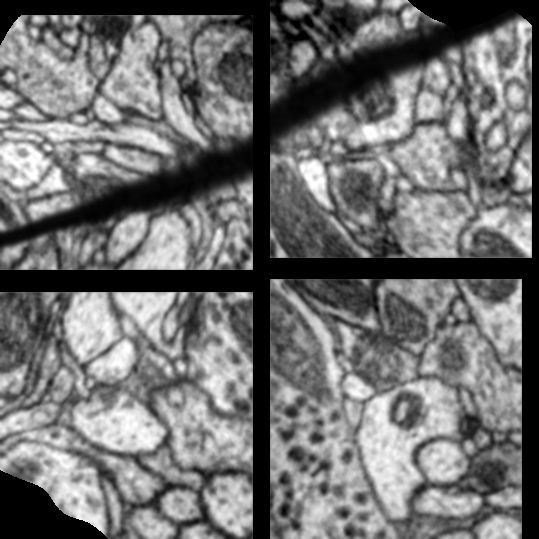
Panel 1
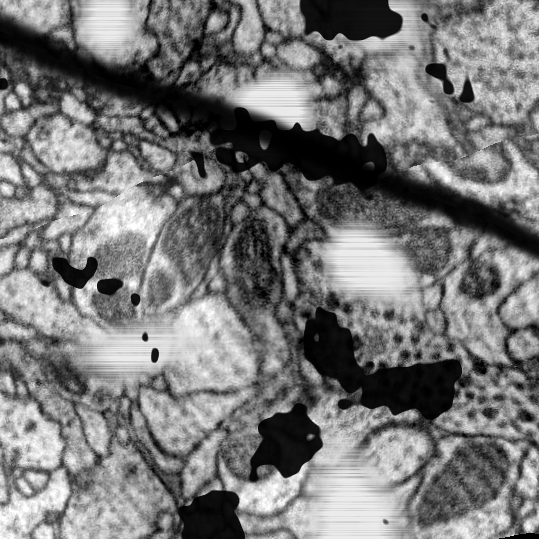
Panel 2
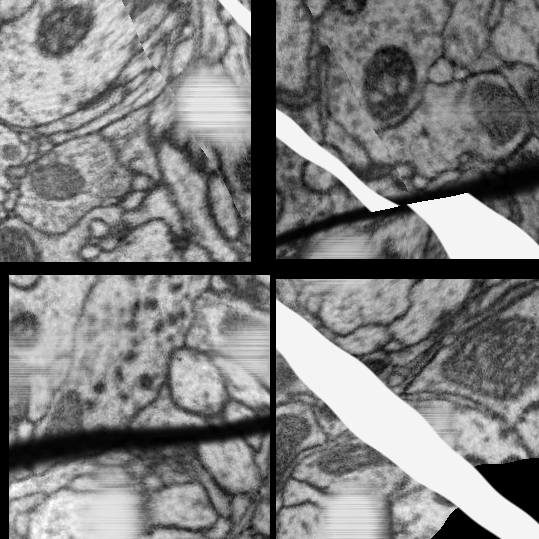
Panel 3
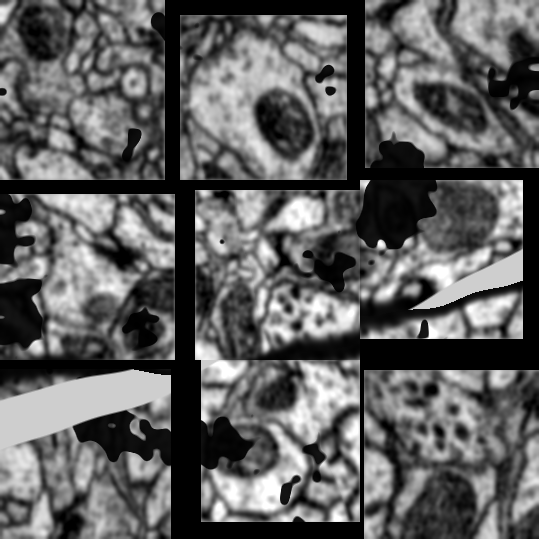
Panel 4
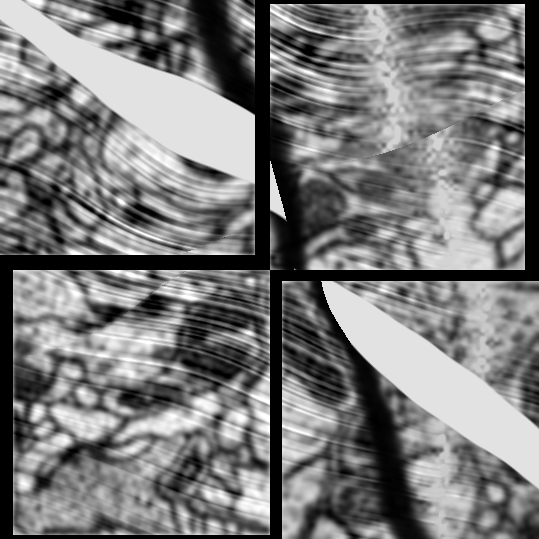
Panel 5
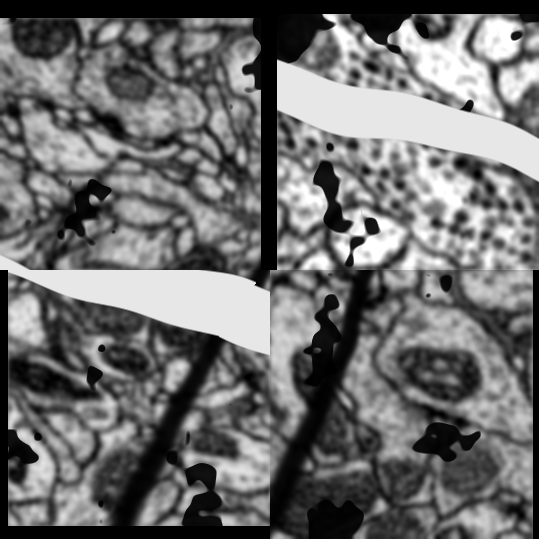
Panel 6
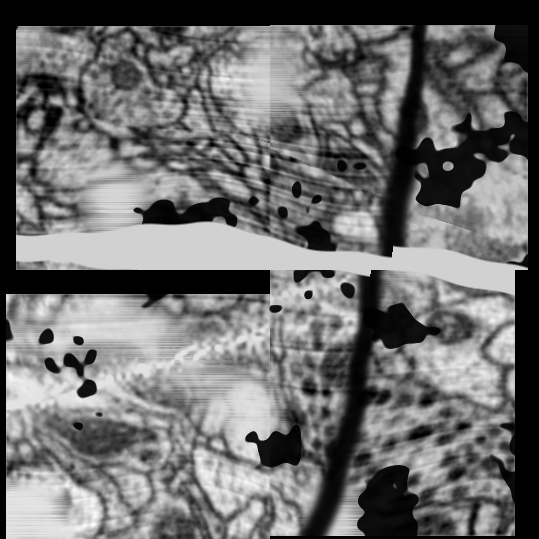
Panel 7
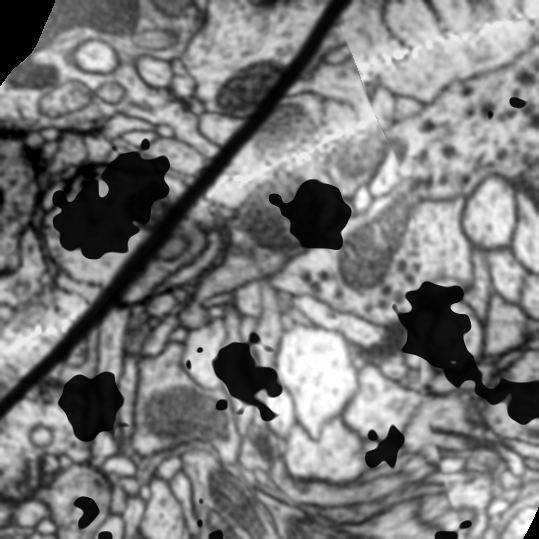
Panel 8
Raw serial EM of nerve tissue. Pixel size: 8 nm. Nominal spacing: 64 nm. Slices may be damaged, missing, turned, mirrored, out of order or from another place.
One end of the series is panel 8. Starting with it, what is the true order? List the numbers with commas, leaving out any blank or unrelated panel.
8, 3, 1, 6, 7, 2, 4, 5

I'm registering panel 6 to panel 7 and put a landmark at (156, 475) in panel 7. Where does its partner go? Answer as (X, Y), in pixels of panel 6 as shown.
(107, 437)

